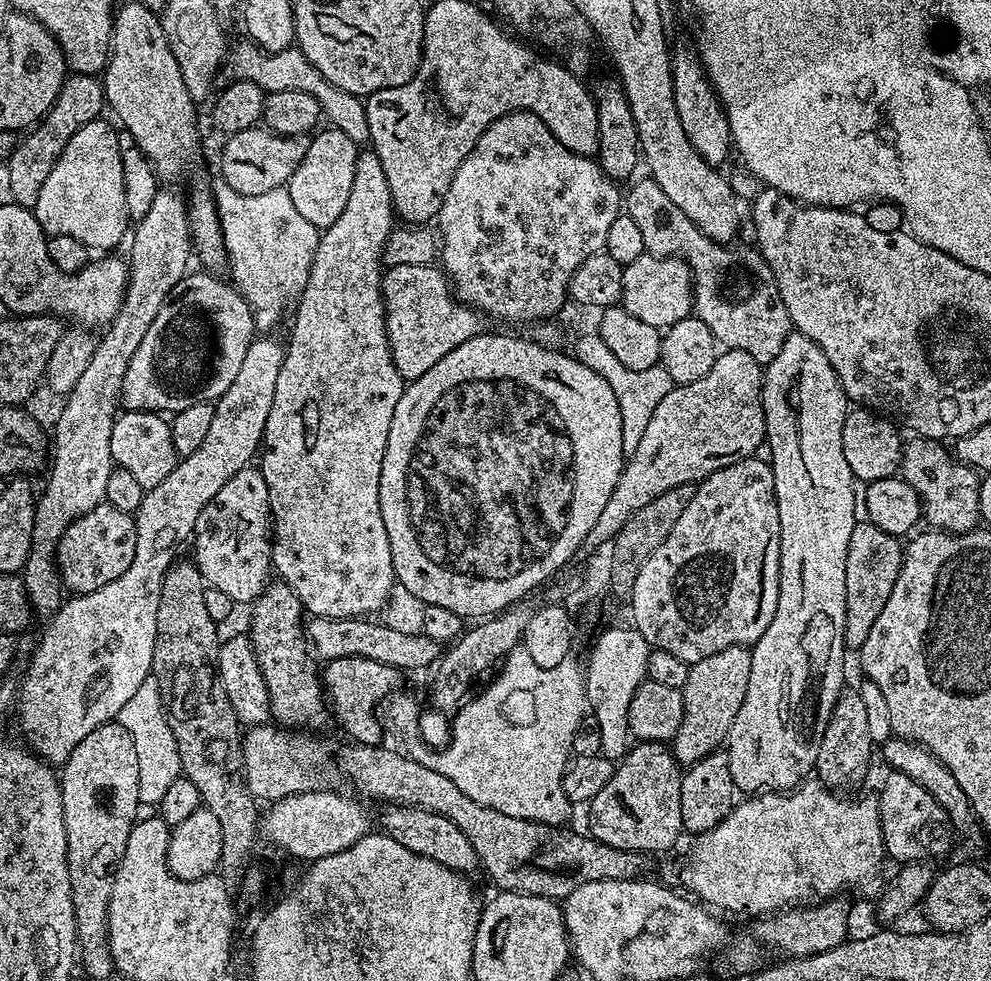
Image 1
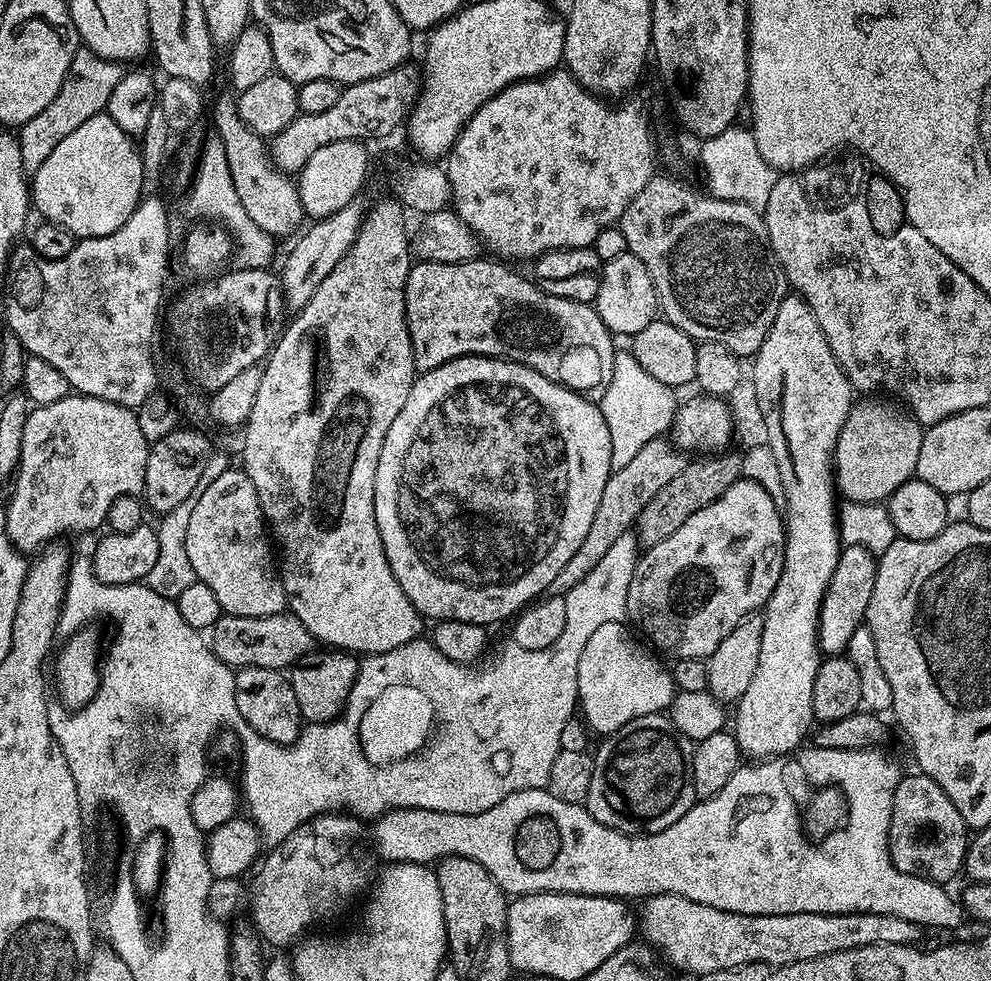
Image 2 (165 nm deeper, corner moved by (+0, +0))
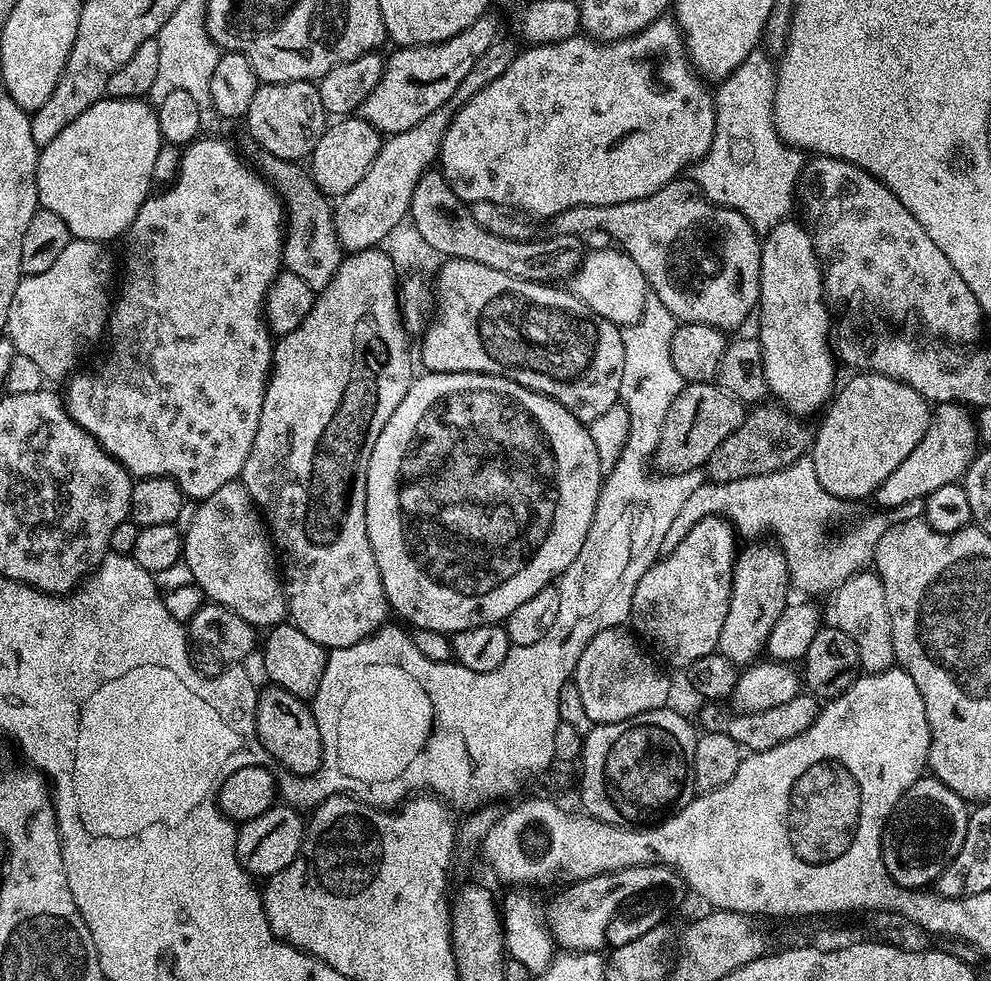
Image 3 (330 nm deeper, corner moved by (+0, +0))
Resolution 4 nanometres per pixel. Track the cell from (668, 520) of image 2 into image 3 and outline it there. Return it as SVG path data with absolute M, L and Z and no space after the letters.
M761 402L745 415L744 421L714 454L710 454L706 465L709 481L725 484L738 478L754 478L762 474L789 468L809 451L813 442L813 429L804 425L800 416L788 411L779 402Z

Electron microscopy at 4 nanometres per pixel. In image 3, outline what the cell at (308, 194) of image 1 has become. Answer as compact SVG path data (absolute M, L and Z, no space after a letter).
M359 114L336 118L325 127L318 146L314 146L310 157L310 175L321 192L329 198L339 198L353 190L365 178L367 170L374 162L382 143L382 133Z

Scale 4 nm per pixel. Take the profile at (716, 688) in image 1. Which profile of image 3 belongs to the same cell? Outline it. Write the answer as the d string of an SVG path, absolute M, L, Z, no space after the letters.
M775 543L748 544L739 549L736 565L732 571L732 589L730 590L730 606L726 610L726 622L722 622L722 634L718 634L718 651L730 662L738 666L747 666L757 659L759 652L765 651L770 630L774 630L774 622L782 614L785 604L789 603L790 581L784 552Z

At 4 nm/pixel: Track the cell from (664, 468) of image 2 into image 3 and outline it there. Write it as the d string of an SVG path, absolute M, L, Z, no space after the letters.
M685 383L684 389L678 394L678 398L674 398L666 414L666 422L662 426L656 447L655 467L657 464L661 473L674 476L703 469L710 454L714 454L714 450L718 450L718 446L722 446L722 442L726 442L726 438L734 434L745 415L745 405L725 388L721 388L719 383Z

